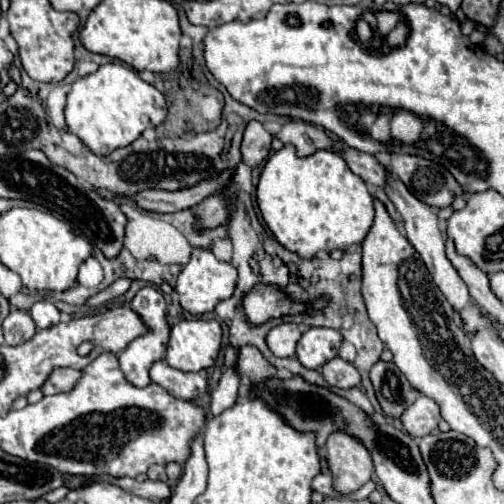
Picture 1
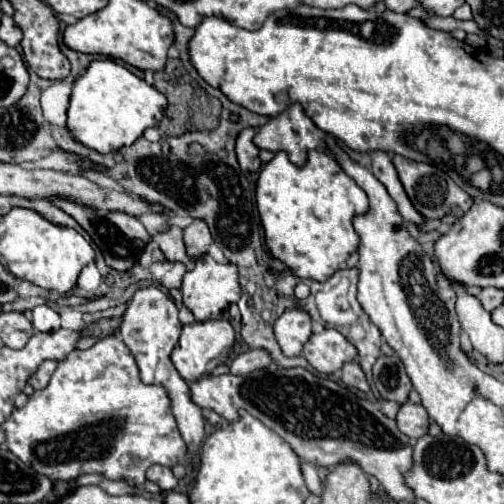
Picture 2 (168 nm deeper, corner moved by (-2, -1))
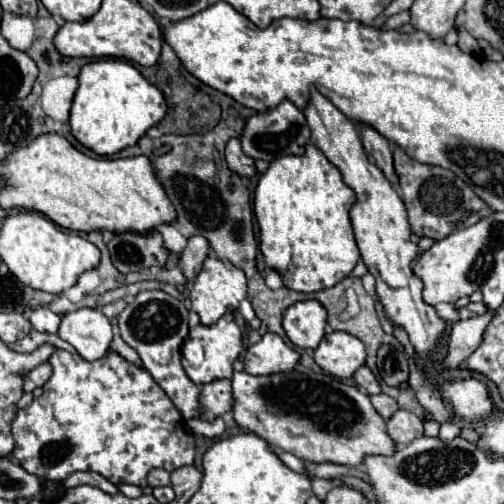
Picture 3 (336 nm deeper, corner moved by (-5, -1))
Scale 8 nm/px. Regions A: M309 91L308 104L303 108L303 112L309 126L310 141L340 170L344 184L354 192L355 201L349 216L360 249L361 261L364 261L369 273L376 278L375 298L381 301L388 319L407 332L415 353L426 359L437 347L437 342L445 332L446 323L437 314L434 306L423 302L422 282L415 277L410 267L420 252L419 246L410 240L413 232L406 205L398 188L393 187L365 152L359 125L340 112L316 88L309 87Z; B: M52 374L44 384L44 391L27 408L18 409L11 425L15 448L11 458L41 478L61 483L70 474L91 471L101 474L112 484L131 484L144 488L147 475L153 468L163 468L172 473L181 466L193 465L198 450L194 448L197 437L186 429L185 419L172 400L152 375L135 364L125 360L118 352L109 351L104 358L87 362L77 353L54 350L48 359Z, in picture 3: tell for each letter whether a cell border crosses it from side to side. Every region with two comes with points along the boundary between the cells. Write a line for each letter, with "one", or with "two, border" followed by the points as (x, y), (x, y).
A: one
B: one

